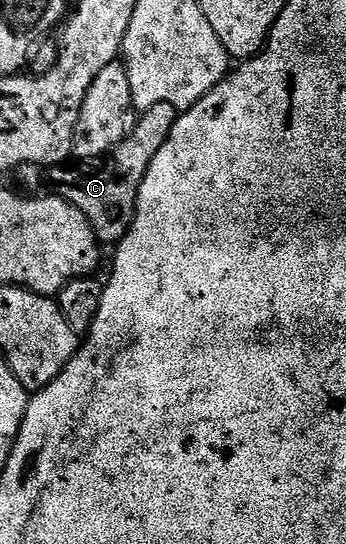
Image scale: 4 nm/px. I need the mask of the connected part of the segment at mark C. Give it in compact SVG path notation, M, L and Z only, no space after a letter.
M153 104L153 108L138 115L130 136L110 152L75 164L79 166L64 164L50 167L46 171L46 181L51 181L51 186L55 189L52 191L69 204L73 204L87 217L100 243L117 244L129 232L135 219L141 184L145 180L151 161L157 156L157 152L161 152L161 144L169 140L173 124L179 115L180 111L173 104Z

